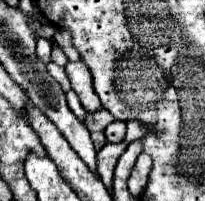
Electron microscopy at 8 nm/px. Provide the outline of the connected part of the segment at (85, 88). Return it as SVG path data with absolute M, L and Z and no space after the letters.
M68 62L66 72L70 76L72 90L78 94L84 110L86 112L98 112L98 108L102 108L100 98L96 96L94 88L92 88L92 76L90 76L88 68L84 66L84 62Z

